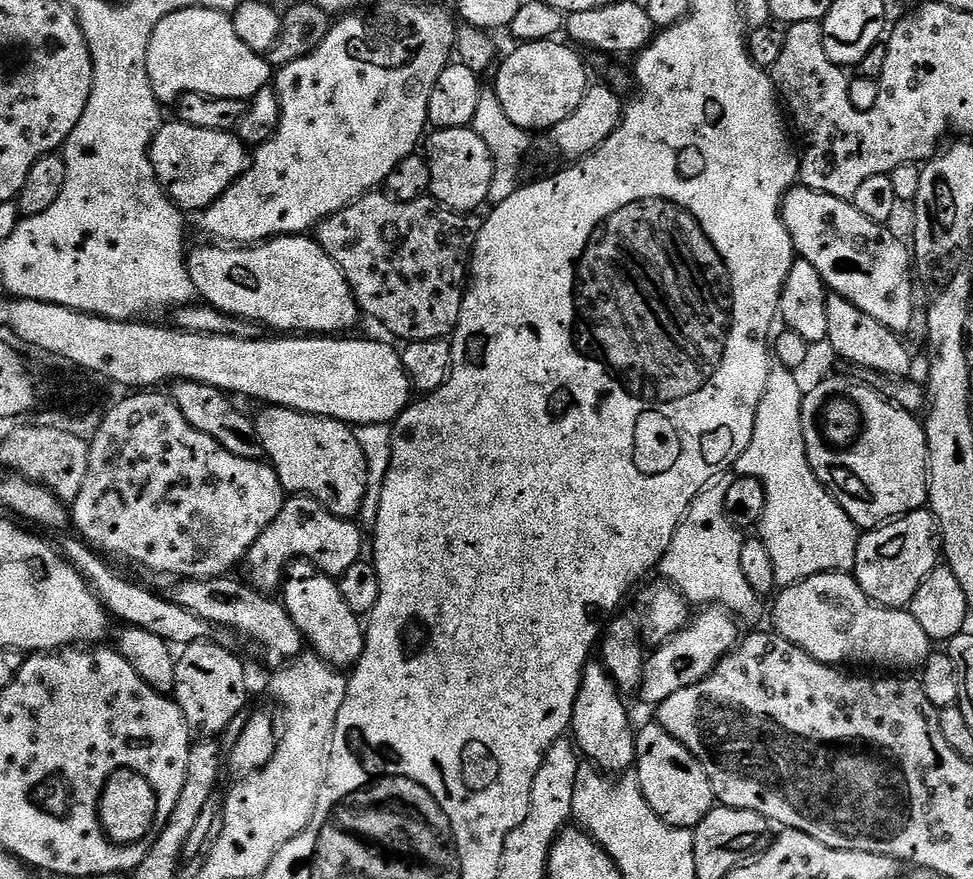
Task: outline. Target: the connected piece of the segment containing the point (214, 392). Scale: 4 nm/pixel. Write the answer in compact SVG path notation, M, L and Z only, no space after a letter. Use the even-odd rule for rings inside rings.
M193 380L175 381L171 388L170 398L178 406L178 410L182 410L182 418L186 418L186 422L190 422L194 430L214 438L214 442L218 442L222 450L230 450L230 454L238 454L238 458L258 460L264 456L264 448L256 437L253 417L236 408L237 401L229 393Z

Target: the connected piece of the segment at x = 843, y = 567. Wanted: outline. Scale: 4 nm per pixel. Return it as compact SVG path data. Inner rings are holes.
M773 366L768 371L766 390L762 394L762 402L758 402L758 414L754 418L754 434L750 438L750 446L746 446L746 450L734 465L736 476L756 476L764 484L766 510L758 525L758 536L764 541L770 554L774 578L780 588L800 584L814 574L851 573L856 566L858 542L862 535L861 529L848 517L846 510L842 510L842 506L810 466L806 454L806 438L802 434L802 402L805 389L800 388L800 380L796 376L799 375L791 368Z

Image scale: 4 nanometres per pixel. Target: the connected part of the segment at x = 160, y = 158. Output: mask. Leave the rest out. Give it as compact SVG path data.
M179 122L161 123L152 139L148 156L152 159L154 174L168 197L177 208L188 214L199 214L209 208L219 196L226 194L228 187L250 163L249 149L239 135L218 130L198 130L198 126L186 126Z

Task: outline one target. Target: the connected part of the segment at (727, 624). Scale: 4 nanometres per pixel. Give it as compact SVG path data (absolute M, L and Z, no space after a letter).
M708 606L689 619L688 625L678 634L674 634L664 644L655 649L656 652L644 661L644 673L640 679L638 696L651 706L659 706L670 698L670 694L678 694L686 686L694 686L694 682L702 682L716 669L717 664L736 647L741 639L741 625L731 612L719 606Z

